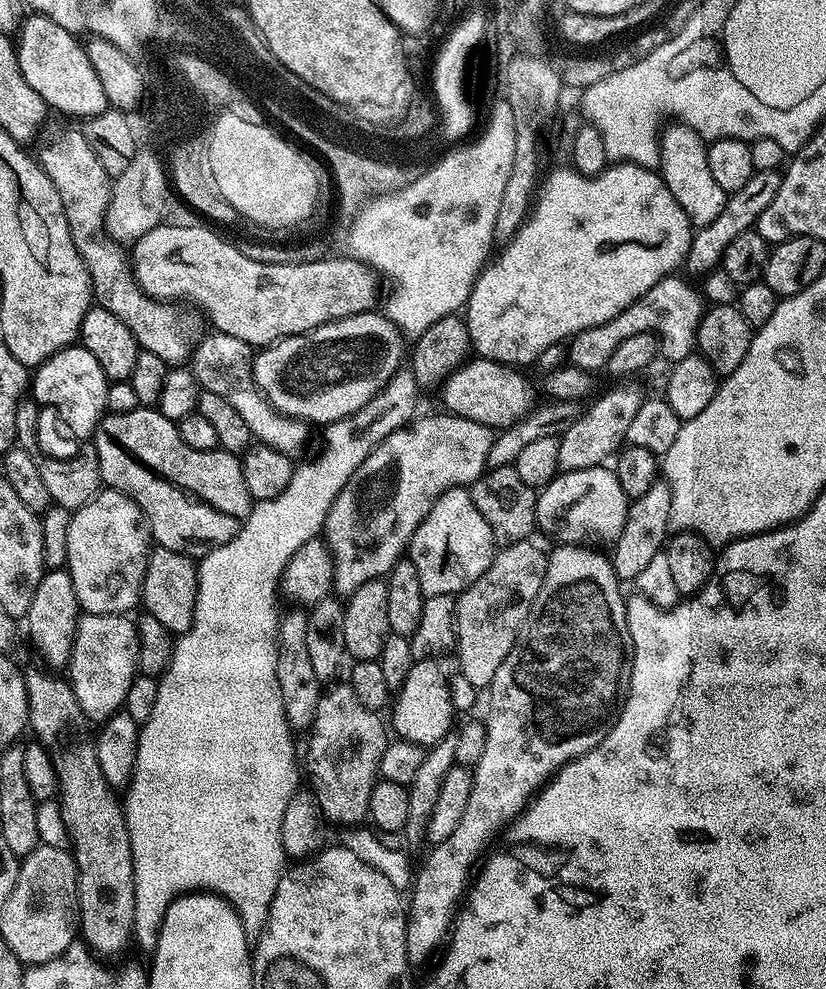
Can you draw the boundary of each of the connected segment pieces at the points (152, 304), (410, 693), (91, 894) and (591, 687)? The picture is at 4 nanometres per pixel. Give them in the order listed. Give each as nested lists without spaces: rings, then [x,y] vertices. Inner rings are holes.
[[[83,131],[64,132],[57,140],[50,141],[38,155],[38,163],[50,182],[54,182],[58,198],[62,198],[62,210],[66,210],[70,238],[74,238],[74,246],[90,274],[95,303],[110,310],[114,318],[122,318],[143,351],[158,354],[158,358],[170,366],[187,365],[206,335],[206,317],[195,306],[156,300],[140,288],[140,283],[133,275],[125,245],[109,236],[104,228],[104,214],[108,211],[112,197],[110,177],[106,170],[102,170],[102,162],[98,162],[94,150],[90,150],[90,142],[86,142]]]
[[[435,659],[416,660],[410,674],[406,674],[406,682],[395,693],[394,703],[390,708],[390,728],[399,739],[421,746],[431,746],[453,731],[454,697],[450,680],[447,675],[444,677],[440,673],[436,664],[439,663]]]
[[[32,668],[24,672],[28,728],[47,749],[55,766],[60,809],[68,827],[68,842],[78,874],[78,928],[83,943],[95,953],[118,952],[129,944],[134,926],[134,866],[124,810],[106,778],[102,778],[94,732],[88,729],[90,721],[82,706],[78,706],[71,683],[43,671]]]
[[[561,543],[556,547],[560,548],[554,549],[548,556],[538,598],[534,598],[510,654],[506,654],[502,666],[498,666],[498,674],[494,674],[487,689],[486,750],[472,769],[470,803],[462,813],[462,822],[458,822],[454,834],[450,834],[446,842],[431,845],[432,853],[415,873],[410,903],[406,908],[406,954],[409,965],[424,964],[436,951],[439,953],[445,947],[458,909],[473,883],[474,869],[493,847],[491,844],[495,842],[496,835],[503,828],[505,831],[519,817],[532,803],[536,793],[560,769],[582,754],[594,750],[594,746],[606,738],[620,717],[620,709],[628,697],[632,677],[632,639],[630,626],[626,622],[628,605],[625,593],[620,593],[622,582],[612,568],[612,561],[592,546]]]

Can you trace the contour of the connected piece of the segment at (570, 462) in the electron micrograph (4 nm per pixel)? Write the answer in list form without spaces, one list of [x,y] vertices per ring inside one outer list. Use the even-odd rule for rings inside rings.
[[[612,388],[609,392],[598,396],[587,405],[589,408],[585,412],[583,409],[577,415],[576,421],[565,432],[560,433],[558,437],[560,472],[599,468],[607,461],[604,459],[608,455],[611,457],[627,441],[630,422],[633,420],[634,414],[638,414],[642,403],[642,395],[640,396],[639,390],[636,388]]]

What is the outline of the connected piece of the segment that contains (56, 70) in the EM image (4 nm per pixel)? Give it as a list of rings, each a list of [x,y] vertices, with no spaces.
[[[39,14],[29,15],[19,28],[15,47],[22,78],[30,82],[31,88],[44,99],[49,109],[56,111],[57,108],[68,116],[79,118],[106,111],[102,83],[94,66],[90,66],[87,47],[73,33],[62,30],[58,22]]]

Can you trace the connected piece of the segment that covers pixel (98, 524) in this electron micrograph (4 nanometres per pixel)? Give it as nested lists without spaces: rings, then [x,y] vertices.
[[[105,487],[96,493],[90,502],[75,509],[70,518],[70,530],[66,530],[66,570],[74,582],[74,594],[81,609],[87,614],[121,614],[131,613],[131,608],[141,603],[140,591],[144,585],[144,575],[148,565],[150,551],[150,533],[144,512],[124,492],[116,492]]]

